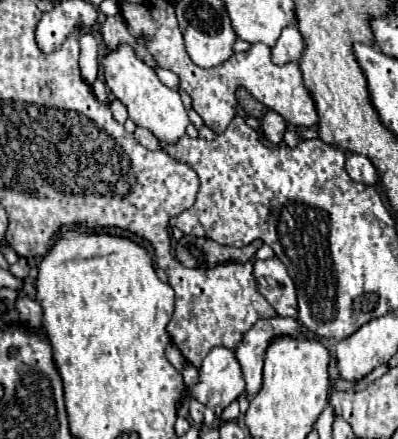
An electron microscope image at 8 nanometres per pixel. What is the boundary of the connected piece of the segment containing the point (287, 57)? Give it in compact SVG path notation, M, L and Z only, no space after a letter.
M295 25L285 27L281 31L281 37L277 39L275 47L271 49L271 61L275 65L285 65L289 61L299 63L303 55L303 37Z

